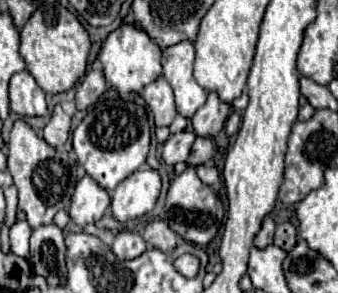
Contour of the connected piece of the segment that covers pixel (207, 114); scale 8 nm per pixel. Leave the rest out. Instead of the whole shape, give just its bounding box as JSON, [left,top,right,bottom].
[192,92,230,136]

